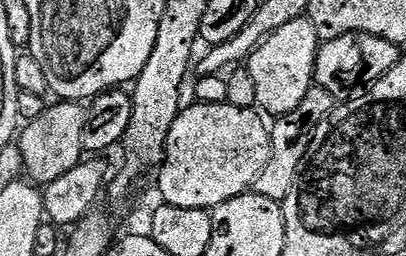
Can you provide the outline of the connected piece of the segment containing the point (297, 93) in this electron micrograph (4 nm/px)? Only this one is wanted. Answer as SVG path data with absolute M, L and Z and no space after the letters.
M303 16L299 19L291 19L291 23L269 34L257 46L257 50L247 58L251 83L255 83L256 108L262 114L273 113L274 118L283 117L295 111L299 103L303 103L303 99L315 85L313 72L318 44L319 38L315 27L309 21L308 16Z

